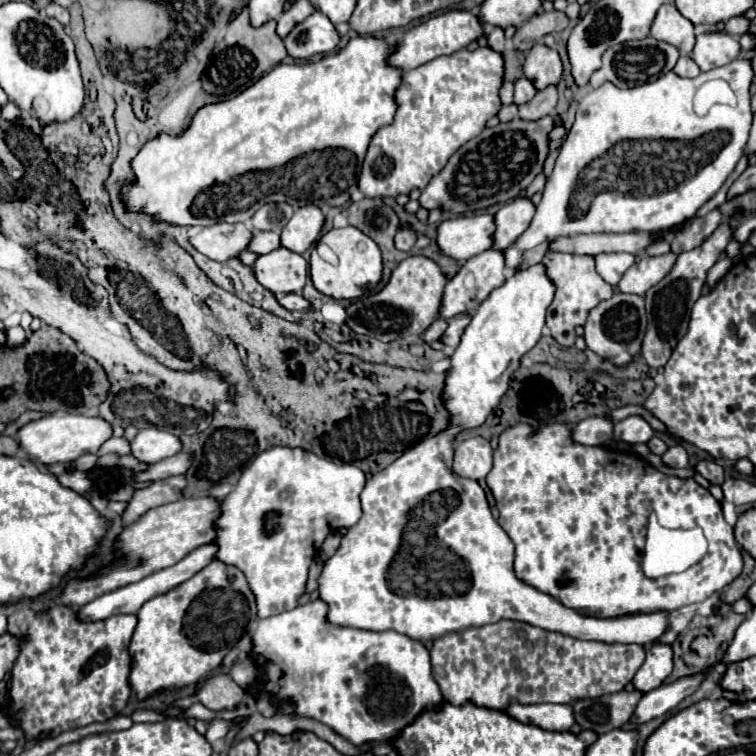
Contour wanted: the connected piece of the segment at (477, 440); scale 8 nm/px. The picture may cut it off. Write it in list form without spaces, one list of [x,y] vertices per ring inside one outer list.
[[[470,437],[454,445],[452,471],[466,479],[484,479],[492,469],[492,447],[484,437]]]

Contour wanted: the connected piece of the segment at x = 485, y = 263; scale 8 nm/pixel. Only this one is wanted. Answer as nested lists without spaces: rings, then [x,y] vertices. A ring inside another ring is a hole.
[[[488,249],[472,259],[468,259],[458,275],[454,279],[450,279],[444,287],[444,295],[442,295],[442,305],[440,305],[440,317],[442,319],[450,319],[458,313],[474,313],[478,309],[478,305],[490,295],[492,289],[500,287],[504,283],[506,275],[504,275],[504,257],[502,257],[502,251],[496,251],[496,249]]]

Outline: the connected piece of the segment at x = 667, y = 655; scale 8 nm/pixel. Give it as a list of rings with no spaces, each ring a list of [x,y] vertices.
[[[652,643],[646,649],[646,661],[636,671],[632,683],[638,691],[648,693],[664,683],[664,679],[672,673],[672,649],[670,645]]]

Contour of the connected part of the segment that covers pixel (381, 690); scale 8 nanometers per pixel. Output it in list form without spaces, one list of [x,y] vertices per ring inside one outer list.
[[[316,599],[300,605],[292,611],[272,615],[262,619],[252,633],[252,657],[258,667],[264,667],[268,679],[266,689],[272,693],[274,701],[280,703],[288,699],[296,705],[296,715],[310,715],[344,739],[360,745],[364,741],[390,741],[400,729],[414,721],[422,709],[434,709],[444,699],[432,677],[430,653],[420,641],[412,641],[396,631],[364,631],[350,627],[336,627],[326,623],[328,607],[324,601]]]

